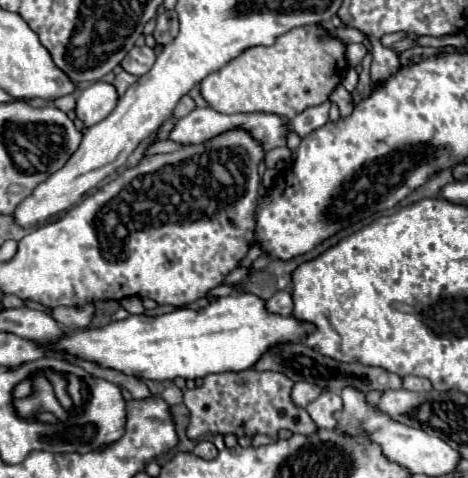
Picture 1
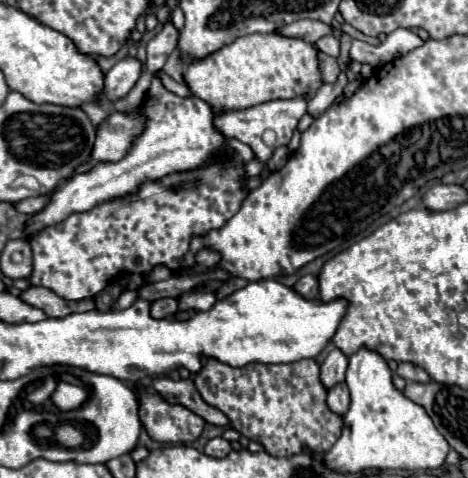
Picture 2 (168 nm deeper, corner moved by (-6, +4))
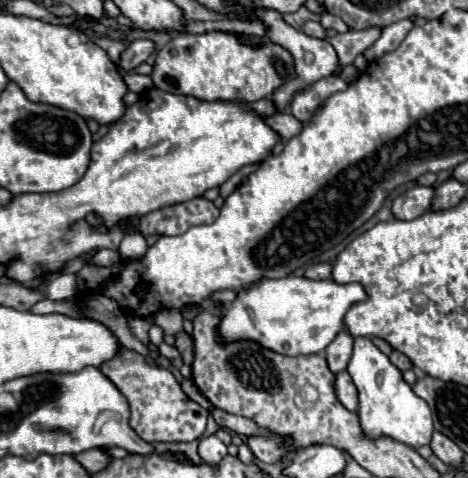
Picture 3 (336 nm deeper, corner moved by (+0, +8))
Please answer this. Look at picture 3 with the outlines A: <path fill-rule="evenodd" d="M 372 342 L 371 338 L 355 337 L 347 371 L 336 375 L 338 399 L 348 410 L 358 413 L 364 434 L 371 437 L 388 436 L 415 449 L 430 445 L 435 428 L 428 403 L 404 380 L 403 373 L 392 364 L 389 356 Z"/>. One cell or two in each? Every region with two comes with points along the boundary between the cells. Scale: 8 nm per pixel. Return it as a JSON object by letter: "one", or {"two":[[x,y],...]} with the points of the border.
{"A":{"two":[[347,370],[358,394],[357,411]]}}

